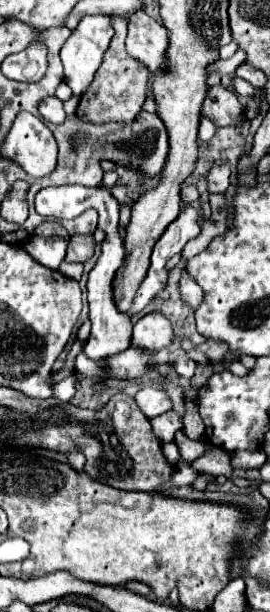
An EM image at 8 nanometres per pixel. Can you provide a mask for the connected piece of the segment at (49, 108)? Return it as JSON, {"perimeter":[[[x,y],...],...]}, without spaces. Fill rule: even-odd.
{"perimeter":[[[46,97],[40,105],[40,115],[50,123],[62,123],[66,119],[66,113],[62,109],[62,101],[58,97]]]}

